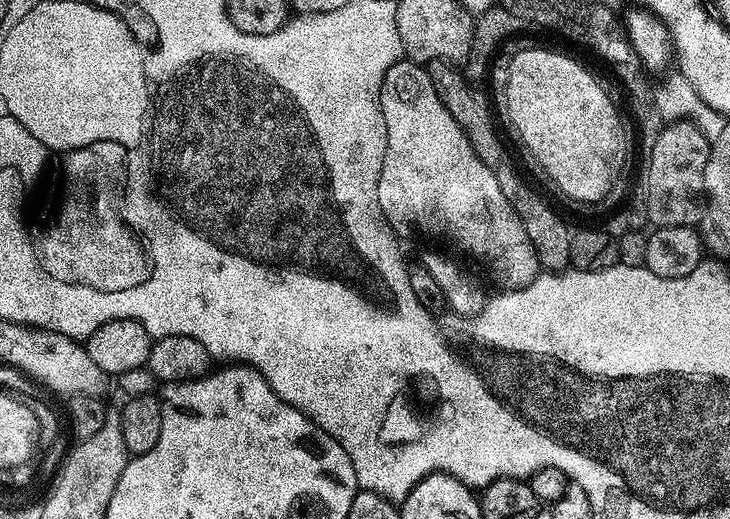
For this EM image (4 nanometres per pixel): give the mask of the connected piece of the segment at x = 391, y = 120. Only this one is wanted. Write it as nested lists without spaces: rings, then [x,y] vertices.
[[[401,58],[394,66],[390,66],[390,70],[386,70],[384,81],[380,87],[380,109],[384,115],[386,122],[386,154],[382,162],[382,170],[378,178],[378,206],[380,213],[384,215],[388,225],[397,233],[403,234],[409,228],[412,232],[421,232],[424,236],[429,236],[432,240],[445,240],[452,248],[457,248],[460,252],[466,252],[484,262],[486,262],[493,274],[504,283],[505,289],[511,290],[514,288],[525,288],[535,276],[541,275],[542,265],[534,246],[530,242],[530,234],[526,234],[526,230],[522,226],[522,222],[518,218],[518,214],[510,206],[510,202],[506,198],[506,194],[502,194],[502,186],[498,186],[498,178],[494,178],[491,167],[483,164],[478,158],[474,150],[471,149],[471,144],[468,141],[467,135],[462,126],[458,124],[450,116],[449,110],[442,104],[434,92],[434,85],[428,77],[428,72],[424,66],[421,66],[407,58]]]

